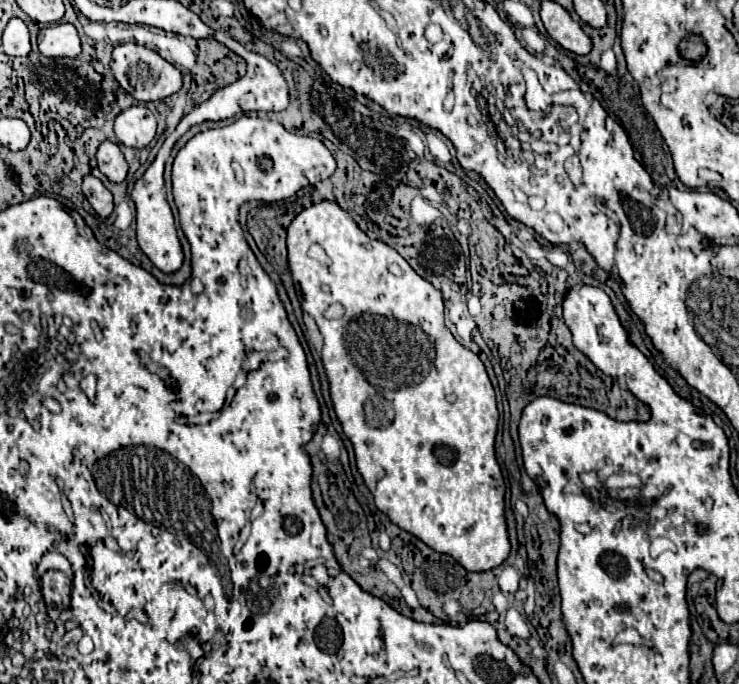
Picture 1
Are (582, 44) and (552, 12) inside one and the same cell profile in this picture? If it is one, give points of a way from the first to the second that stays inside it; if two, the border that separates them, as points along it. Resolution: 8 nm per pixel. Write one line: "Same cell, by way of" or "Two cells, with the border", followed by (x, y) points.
Same cell, by way of (569, 28)

